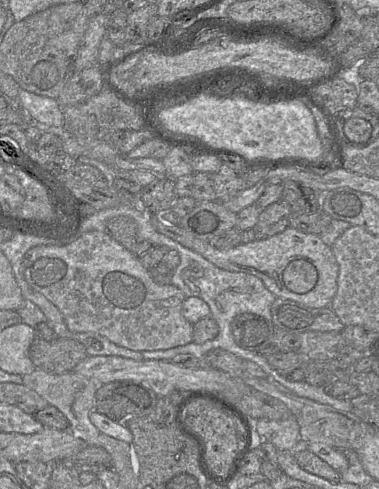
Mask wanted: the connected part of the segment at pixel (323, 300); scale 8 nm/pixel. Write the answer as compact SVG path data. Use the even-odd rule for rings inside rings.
M152 215L151 222L158 232L200 254L218 268L251 274L259 278L277 298L297 302L309 308L330 307L337 292L339 266L332 252L319 237L292 227L273 236L240 243L230 249L218 249L180 226L164 223Z

